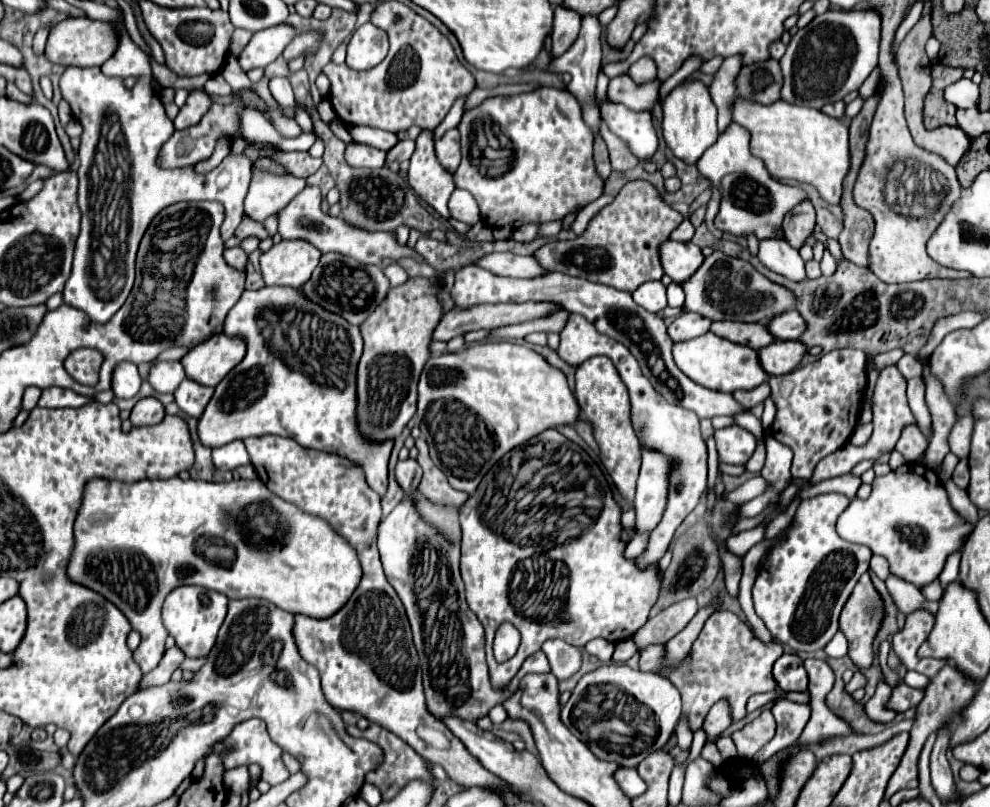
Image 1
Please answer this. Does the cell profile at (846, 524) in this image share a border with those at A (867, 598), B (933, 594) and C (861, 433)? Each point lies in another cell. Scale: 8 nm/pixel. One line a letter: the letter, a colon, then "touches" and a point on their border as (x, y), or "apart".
A: apart
B: touches (929, 584)
C: apart

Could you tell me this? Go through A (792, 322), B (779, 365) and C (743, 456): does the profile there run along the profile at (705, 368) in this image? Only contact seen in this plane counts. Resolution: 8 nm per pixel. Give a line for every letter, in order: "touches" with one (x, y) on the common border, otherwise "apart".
A: apart
B: touches (760, 365)
C: apart

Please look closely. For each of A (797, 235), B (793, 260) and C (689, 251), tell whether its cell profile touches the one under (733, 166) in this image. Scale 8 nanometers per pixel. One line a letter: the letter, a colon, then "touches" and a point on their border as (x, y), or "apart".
A: touches (792, 211)
B: touches (770, 239)
C: apart

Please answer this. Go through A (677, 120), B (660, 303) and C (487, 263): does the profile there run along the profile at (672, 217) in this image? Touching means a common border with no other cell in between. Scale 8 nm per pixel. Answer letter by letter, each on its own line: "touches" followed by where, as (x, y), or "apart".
A: apart
B: touches (645, 282)
C: touches (540, 263)

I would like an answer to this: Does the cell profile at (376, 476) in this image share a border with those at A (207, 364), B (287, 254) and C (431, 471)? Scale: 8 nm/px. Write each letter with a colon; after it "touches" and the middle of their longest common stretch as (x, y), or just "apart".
A: touches (241, 360)
B: touches (282, 286)
C: apart

